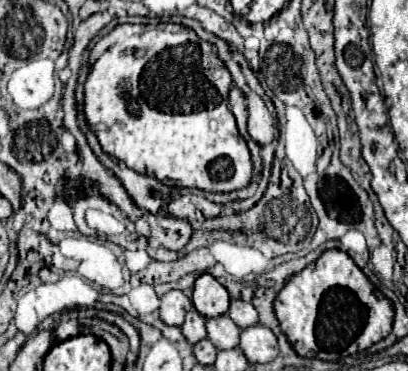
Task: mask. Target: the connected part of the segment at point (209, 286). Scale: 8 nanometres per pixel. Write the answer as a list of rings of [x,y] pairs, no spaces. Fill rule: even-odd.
[[[201,274],[197,278],[193,288],[193,304],[197,312],[201,312],[201,316],[205,318],[221,316],[227,312],[229,302],[231,302],[229,292],[217,278],[213,278],[211,274]]]

